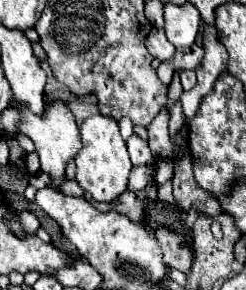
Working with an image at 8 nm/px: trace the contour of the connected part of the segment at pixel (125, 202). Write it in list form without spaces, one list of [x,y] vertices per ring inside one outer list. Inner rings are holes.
[[[125,191],[123,195],[119,195],[119,199],[111,201],[111,203],[97,203],[88,192],[84,193],[84,197],[101,211],[113,209],[117,213],[127,215],[131,221],[137,221],[137,223],[143,221],[143,201],[139,201],[133,191]]]

